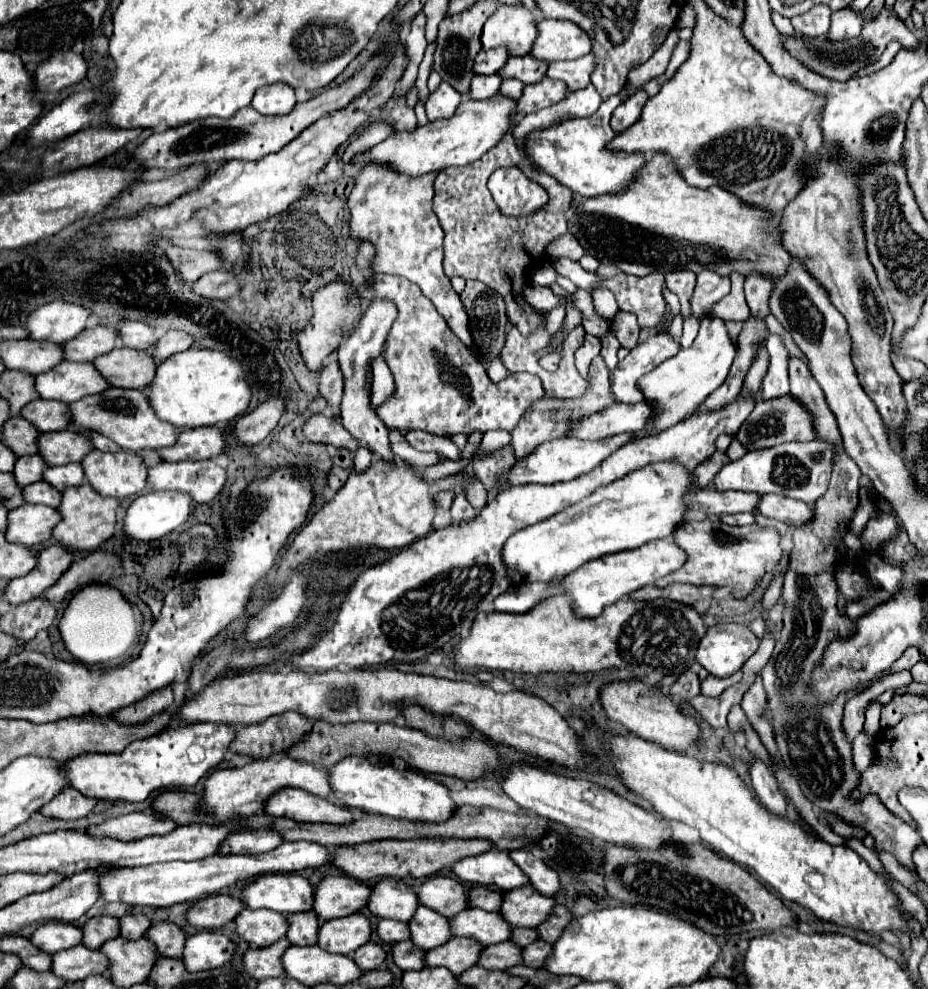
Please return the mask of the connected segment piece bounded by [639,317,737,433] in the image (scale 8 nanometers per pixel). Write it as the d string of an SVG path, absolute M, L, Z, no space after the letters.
M705 317L691 347L681 349L675 357L665 359L659 367L655 367L655 371L641 377L639 389L643 391L647 401L653 401L659 407L659 415L651 419L647 431L651 433L651 431L669 429L687 415L691 415L697 409L697 405L701 405L705 397L725 381L735 355L737 355L737 345L727 333L725 321L721 321L719 317Z

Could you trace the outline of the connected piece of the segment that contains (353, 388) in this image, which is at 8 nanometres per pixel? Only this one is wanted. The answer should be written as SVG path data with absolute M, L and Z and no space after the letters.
M373 299L371 305L367 307L365 315L357 321L355 331L351 333L347 343L343 343L339 347L339 365L341 365L343 377L345 377L345 393L343 393L343 403L341 403L343 427L347 431L351 431L351 435L355 435L355 439L359 439L359 443L365 443L369 447L369 451L377 459L383 459L385 463L393 463L393 451L389 447L385 423L369 407L371 391L365 381L365 367L371 359L375 359L381 353L385 337L389 333L389 327L395 321L395 315L399 315L399 313L395 311L395 303L391 303L391 299Z

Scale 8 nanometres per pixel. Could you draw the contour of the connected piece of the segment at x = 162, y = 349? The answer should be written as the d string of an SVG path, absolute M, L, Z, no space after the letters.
M169 331L155 343L155 349L151 351L151 355L153 355L155 361L161 361L161 359L167 359L175 353L181 353L181 351L189 349L191 345L193 345L193 337L189 333Z

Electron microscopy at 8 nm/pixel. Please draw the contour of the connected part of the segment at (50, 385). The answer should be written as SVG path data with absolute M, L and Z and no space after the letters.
M63 361L59 367L35 377L35 389L41 399L55 399L63 403L79 401L85 395L105 391L109 385L93 363L71 363Z

